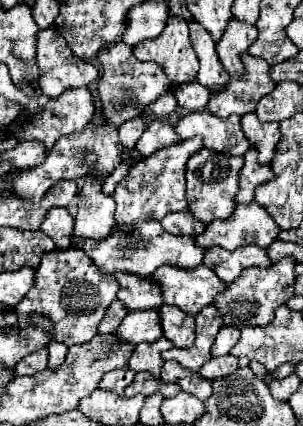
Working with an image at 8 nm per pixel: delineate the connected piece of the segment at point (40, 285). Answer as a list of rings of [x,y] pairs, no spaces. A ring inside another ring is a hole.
[[[54,249],[52,253],[44,255],[40,267],[36,269],[34,287],[22,299],[20,305],[14,307],[18,315],[18,325],[28,325],[30,313],[48,315],[54,321],[52,339],[64,343],[66,347],[88,343],[96,335],[96,327],[104,317],[108,305],[116,299],[118,283],[110,275],[102,275],[92,259],[80,249]],[[68,295],[68,299],[64,299]]]

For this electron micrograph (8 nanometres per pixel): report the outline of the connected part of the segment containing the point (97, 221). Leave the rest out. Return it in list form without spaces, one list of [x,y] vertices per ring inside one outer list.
[[[84,179],[78,191],[78,215],[74,225],[76,237],[102,239],[116,225],[114,209],[116,203],[110,195],[102,193],[104,179]]]

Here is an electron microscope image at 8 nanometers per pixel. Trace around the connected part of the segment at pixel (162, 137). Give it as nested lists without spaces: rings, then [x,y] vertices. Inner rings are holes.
[[[152,121],[144,135],[138,139],[136,143],[136,149],[140,151],[140,155],[148,157],[152,153],[156,153],[160,147],[168,147],[168,145],[174,145],[174,143],[180,143],[182,139],[176,135],[174,127],[172,125],[166,125],[166,123],[158,123],[158,121]]]

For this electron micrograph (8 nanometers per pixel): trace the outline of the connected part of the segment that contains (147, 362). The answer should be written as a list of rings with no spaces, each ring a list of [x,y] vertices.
[[[160,337],[156,339],[154,343],[140,343],[130,361],[128,361],[128,367],[132,371],[148,371],[152,373],[154,377],[160,377],[160,369],[164,365],[164,359],[162,359],[162,351],[166,349],[172,349],[174,345],[166,339],[166,337]]]

